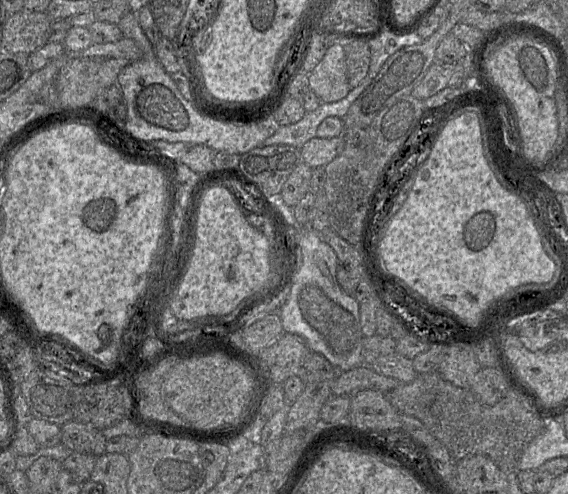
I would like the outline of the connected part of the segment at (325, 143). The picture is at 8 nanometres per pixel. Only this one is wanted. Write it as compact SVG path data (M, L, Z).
M338 135L332 138L314 137L308 140L300 149L302 161L312 168L325 167L344 148L344 138Z

